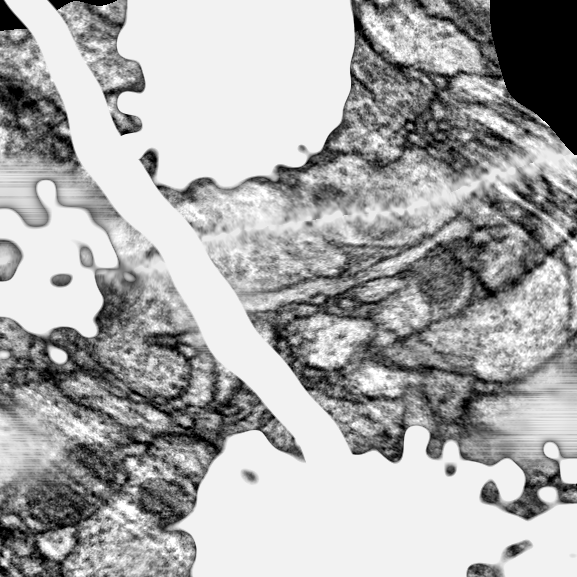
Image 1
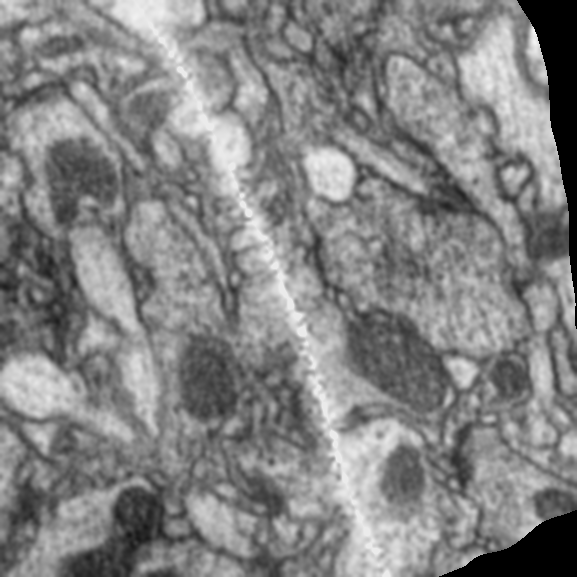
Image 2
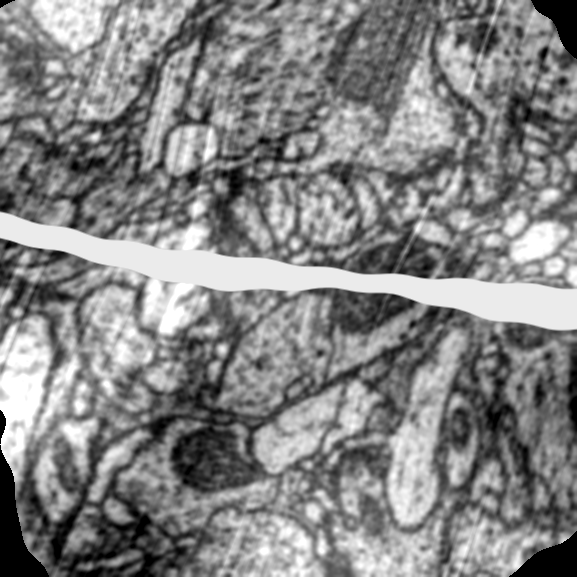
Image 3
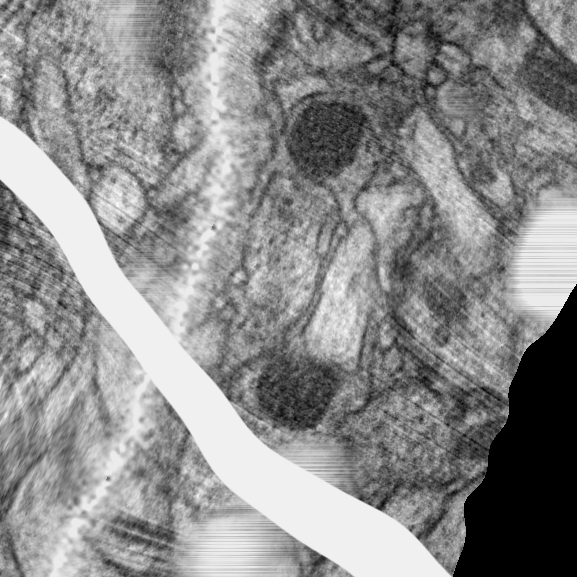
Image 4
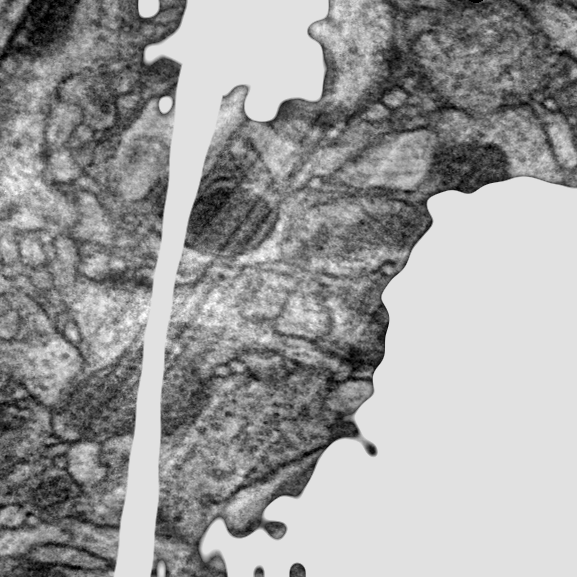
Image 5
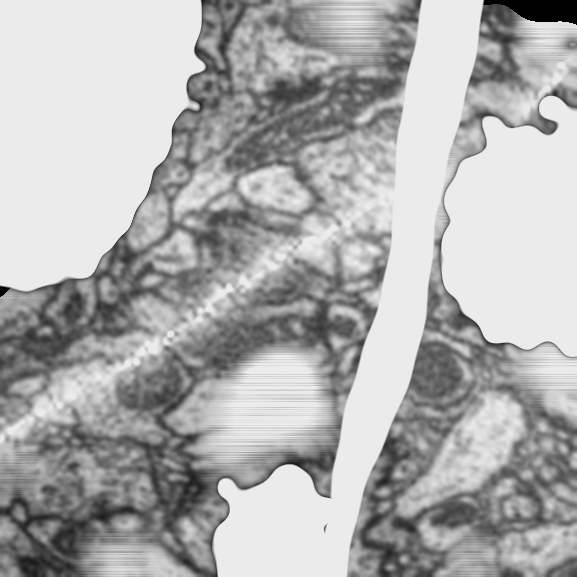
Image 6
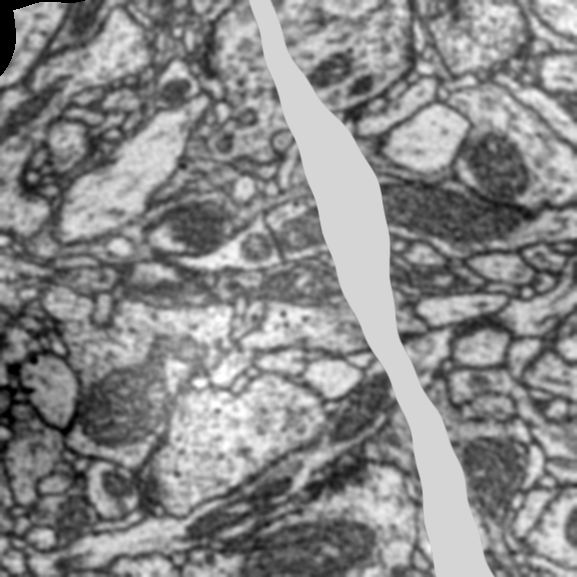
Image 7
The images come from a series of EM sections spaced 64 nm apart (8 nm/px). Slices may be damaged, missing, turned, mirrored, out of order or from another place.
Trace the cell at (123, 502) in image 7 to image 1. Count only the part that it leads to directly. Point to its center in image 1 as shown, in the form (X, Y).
(56, 545)

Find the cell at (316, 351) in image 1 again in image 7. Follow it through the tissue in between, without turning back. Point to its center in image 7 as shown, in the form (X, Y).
(438, 310)

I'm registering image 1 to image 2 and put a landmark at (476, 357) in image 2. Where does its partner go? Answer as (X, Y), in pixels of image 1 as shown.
(66, 562)

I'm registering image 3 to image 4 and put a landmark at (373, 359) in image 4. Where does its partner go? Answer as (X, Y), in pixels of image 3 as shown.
(286, 487)

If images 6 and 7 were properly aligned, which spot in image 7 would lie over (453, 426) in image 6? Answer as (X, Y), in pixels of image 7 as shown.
(170, 178)

